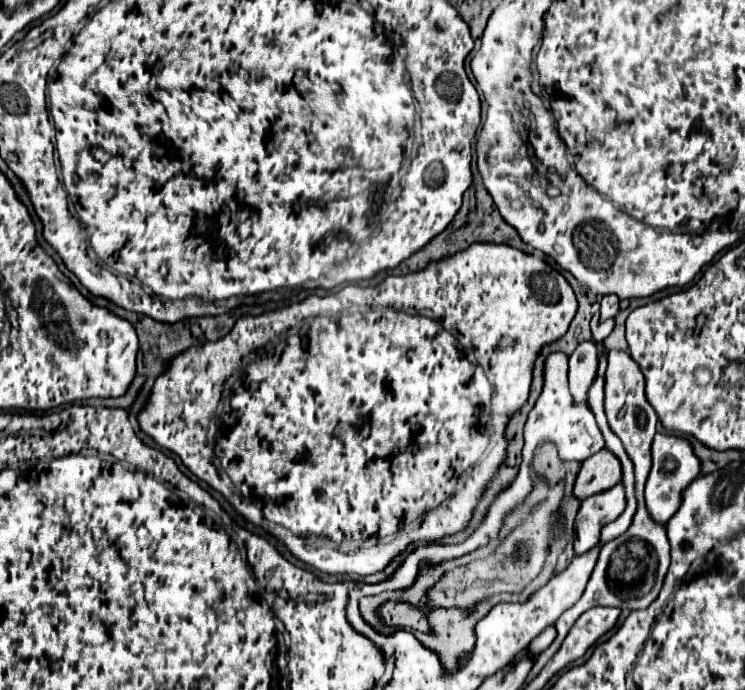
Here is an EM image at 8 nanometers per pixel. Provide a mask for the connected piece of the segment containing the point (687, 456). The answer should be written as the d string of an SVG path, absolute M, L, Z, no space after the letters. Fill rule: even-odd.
M657 433L653 439L653 467L645 483L645 505L651 519L665 525L681 505L683 491L699 475L699 459L695 459L691 445L685 439L673 437L669 433Z

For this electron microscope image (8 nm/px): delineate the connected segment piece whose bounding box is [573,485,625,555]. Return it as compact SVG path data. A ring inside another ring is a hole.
M619 485L585 499L575 519L575 539L573 539L575 555L585 555L587 551L591 551L591 547L599 545L601 529L609 521L617 519L623 513L623 507L625 507L623 487Z

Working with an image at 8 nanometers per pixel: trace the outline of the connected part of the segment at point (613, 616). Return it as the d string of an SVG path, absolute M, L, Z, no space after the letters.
M595 607L585 611L577 623L573 625L573 629L569 631L569 635L563 641L563 649L573 647L573 657L569 657L569 661L575 661L579 657L585 655L585 651L601 637L605 635L609 629L615 627L617 617L619 617L619 609L615 607Z

